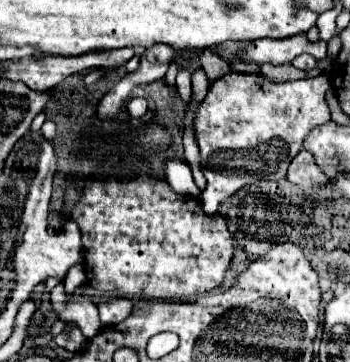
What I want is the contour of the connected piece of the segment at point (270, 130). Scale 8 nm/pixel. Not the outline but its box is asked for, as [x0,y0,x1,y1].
[195,74,331,214]

